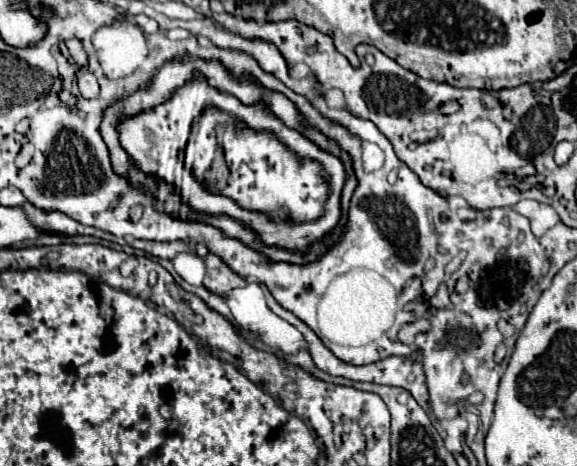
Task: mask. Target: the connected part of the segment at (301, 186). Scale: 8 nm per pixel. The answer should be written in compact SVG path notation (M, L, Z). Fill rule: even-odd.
M209 109L197 119L193 139L185 149L185 161L211 191L223 193L247 209L267 211L275 219L291 217L293 221L311 221L323 215L329 189L319 163L299 163L277 139L233 125L221 111ZM217 151L221 151L223 165L217 165Z

